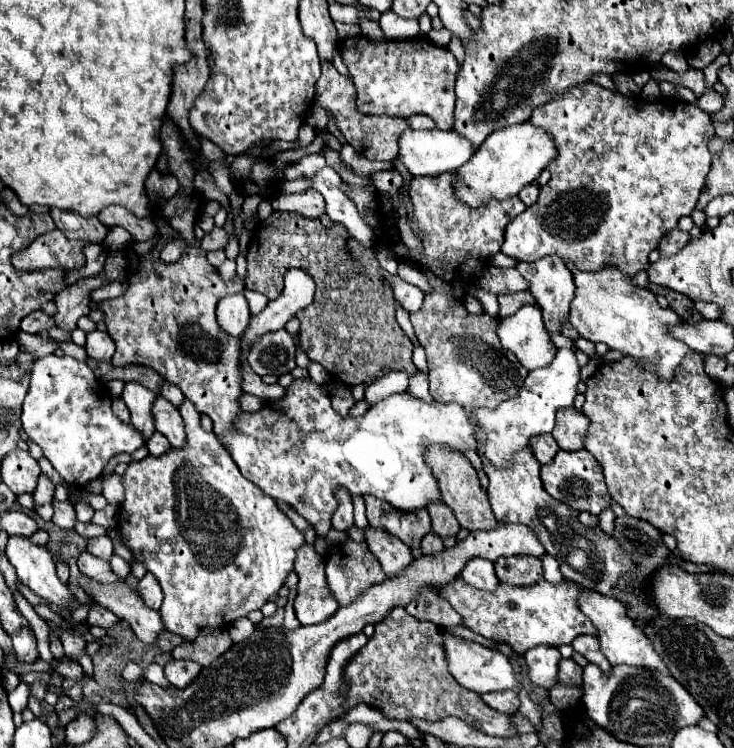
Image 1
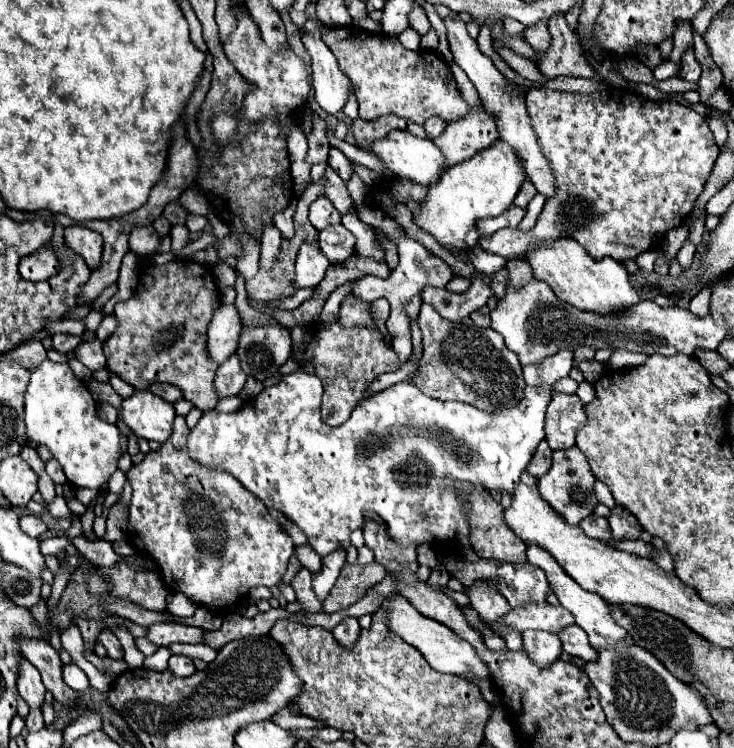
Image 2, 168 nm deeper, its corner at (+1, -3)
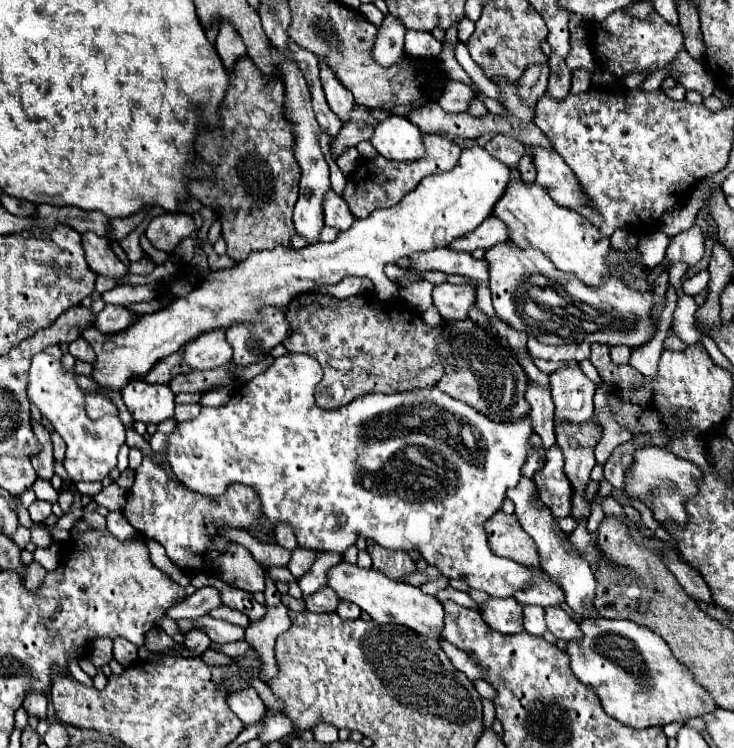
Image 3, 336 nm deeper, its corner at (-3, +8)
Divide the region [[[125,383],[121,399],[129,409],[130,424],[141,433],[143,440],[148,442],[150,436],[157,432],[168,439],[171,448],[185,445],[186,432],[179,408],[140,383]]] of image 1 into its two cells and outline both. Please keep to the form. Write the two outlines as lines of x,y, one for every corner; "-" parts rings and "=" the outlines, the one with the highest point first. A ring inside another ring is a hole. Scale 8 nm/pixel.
135,381
125,383
121,399
129,409
130,424
141,433
143,440
148,442
155,432
152,410
153,403
157,400
157,393
=
157,394
152,414
155,432
166,437
171,448
181,448
185,445
186,432
179,408
162,395

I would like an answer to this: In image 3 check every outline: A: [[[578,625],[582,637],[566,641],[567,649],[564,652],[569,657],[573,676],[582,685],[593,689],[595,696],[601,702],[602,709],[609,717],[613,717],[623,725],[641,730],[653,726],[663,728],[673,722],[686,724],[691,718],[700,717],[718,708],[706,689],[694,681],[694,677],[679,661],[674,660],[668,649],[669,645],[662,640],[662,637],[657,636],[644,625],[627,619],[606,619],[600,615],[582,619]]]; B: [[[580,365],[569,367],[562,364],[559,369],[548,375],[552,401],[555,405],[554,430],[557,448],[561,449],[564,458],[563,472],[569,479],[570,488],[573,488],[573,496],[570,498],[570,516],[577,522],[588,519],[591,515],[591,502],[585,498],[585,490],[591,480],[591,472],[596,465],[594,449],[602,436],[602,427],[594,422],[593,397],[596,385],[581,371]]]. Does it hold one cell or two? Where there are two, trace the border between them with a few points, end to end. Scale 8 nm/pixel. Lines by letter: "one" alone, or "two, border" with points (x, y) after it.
A: one
B: two, border (591, 420), (577, 423), (567, 420), (557, 420), (554, 422)

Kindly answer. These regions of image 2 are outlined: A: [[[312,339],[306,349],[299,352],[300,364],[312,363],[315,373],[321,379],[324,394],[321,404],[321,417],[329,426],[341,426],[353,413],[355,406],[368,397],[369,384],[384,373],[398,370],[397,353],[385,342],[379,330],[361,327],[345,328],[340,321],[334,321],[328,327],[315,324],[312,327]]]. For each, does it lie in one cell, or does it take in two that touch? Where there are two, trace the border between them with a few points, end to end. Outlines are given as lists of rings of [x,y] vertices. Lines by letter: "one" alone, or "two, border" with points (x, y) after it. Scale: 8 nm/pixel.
A: one

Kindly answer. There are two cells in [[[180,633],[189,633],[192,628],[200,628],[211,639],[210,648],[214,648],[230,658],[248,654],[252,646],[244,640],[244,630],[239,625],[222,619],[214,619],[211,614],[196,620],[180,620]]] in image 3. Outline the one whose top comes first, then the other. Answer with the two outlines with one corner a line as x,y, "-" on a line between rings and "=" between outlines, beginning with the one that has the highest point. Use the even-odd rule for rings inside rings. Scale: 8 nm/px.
211,614
196,620
180,620
178,622
180,633
189,633
192,628
200,628
210,637
212,642
228,644
244,640
244,630
239,625
228,623
222,619
214,619
=
241,640
238,642
231,642
228,644
218,644
215,642
211,642
210,648
214,648
230,658
235,658
239,656
243,656
248,654
249,649
252,649
252,646
247,643
245,640

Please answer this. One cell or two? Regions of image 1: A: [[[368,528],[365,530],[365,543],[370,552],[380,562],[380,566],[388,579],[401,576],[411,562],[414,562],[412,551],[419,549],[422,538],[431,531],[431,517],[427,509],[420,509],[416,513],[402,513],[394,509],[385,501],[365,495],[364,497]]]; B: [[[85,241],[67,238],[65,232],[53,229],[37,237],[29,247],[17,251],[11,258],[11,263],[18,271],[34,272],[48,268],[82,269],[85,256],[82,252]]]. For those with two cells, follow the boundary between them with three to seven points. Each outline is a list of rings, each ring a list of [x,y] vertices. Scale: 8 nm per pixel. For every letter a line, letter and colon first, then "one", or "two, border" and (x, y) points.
A: two, border (368, 527), (388, 532), (412, 550)
B: one

